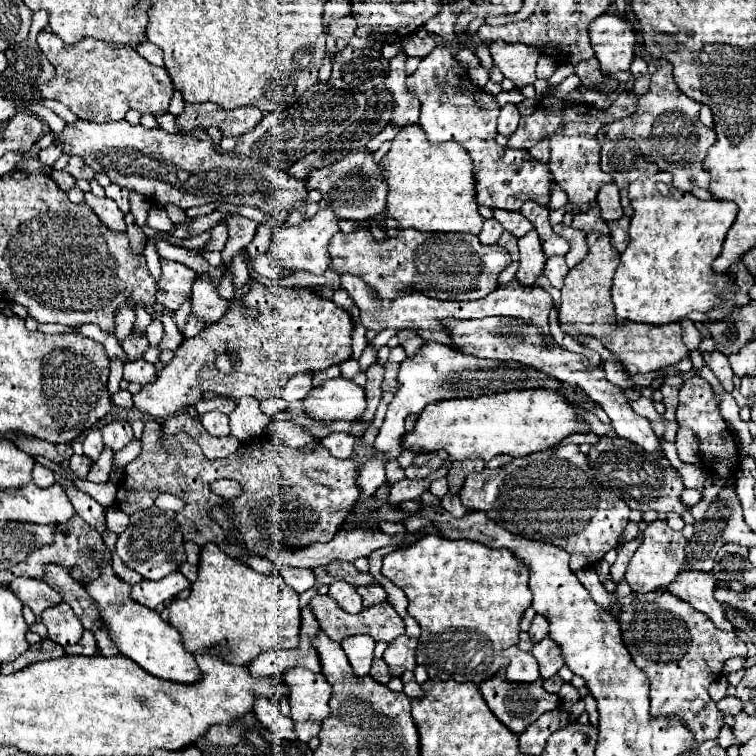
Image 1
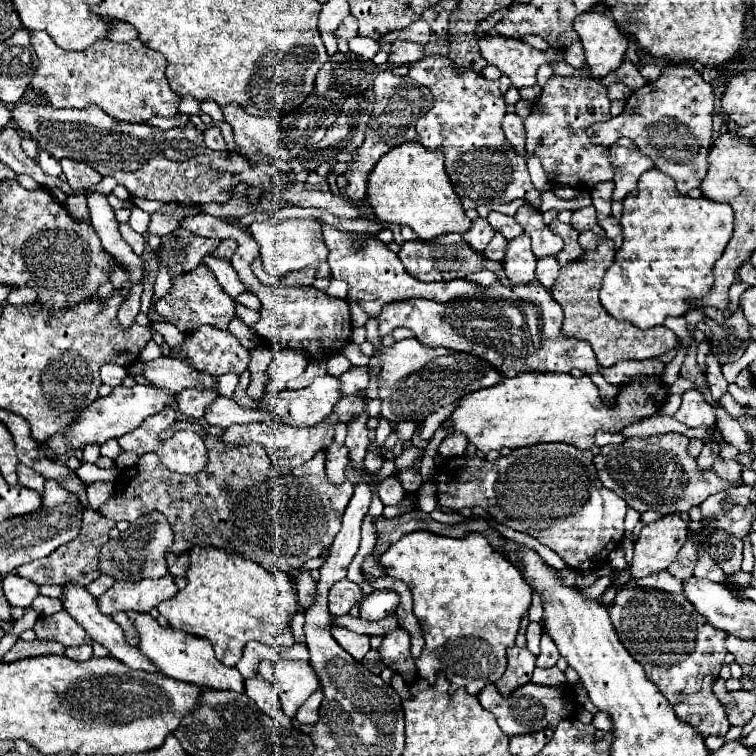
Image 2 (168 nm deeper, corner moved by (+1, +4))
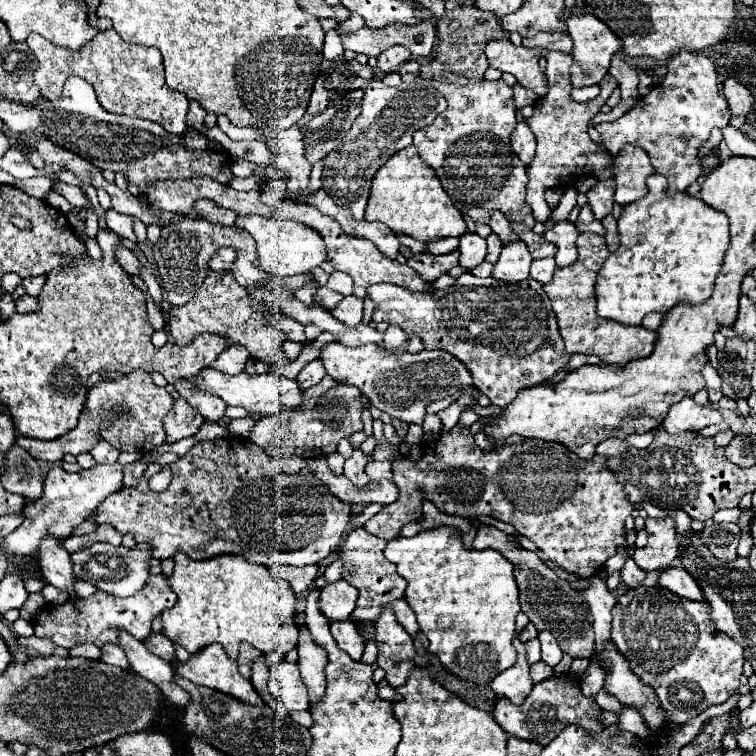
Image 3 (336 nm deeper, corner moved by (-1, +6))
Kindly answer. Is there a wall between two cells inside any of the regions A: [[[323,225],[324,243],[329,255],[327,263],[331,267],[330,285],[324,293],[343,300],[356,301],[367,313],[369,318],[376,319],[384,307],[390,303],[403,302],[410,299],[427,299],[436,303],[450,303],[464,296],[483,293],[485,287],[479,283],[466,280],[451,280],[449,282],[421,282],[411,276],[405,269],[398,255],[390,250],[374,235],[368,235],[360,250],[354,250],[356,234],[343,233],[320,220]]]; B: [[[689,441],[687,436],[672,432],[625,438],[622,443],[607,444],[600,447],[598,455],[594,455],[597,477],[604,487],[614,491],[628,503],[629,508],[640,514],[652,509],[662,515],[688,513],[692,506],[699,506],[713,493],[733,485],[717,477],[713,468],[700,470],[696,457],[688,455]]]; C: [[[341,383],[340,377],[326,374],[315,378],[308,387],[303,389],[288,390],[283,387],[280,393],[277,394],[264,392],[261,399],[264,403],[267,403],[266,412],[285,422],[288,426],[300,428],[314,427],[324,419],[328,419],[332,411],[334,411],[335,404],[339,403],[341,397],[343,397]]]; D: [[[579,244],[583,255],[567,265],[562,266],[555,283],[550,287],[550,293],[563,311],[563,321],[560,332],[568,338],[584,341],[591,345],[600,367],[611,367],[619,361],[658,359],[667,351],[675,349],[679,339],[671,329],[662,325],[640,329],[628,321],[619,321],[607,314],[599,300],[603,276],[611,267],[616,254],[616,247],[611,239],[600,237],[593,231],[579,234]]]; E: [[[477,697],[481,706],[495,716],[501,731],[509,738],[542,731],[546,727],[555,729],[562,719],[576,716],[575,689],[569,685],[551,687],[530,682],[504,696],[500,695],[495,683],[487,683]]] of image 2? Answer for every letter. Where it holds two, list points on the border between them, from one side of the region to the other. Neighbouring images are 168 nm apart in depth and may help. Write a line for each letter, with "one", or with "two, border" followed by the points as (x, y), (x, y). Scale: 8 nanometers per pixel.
A: two, border (331, 277), (343, 279), (348, 284), (347, 299)
B: one
C: one
D: one
E: one

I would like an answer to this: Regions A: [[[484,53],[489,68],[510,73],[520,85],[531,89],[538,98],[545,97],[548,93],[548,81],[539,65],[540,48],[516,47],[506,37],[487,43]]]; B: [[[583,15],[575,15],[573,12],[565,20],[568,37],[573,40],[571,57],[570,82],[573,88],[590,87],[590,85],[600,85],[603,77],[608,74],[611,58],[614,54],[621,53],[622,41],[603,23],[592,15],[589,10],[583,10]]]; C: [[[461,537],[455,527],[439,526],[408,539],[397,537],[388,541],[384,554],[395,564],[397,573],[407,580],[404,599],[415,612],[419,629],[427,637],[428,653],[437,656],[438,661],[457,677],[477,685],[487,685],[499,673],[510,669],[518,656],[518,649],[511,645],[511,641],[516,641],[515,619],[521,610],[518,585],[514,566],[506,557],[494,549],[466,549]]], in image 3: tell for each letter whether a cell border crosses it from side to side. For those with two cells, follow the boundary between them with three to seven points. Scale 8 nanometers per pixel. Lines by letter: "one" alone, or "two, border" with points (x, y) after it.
A: one
B: one
C: one

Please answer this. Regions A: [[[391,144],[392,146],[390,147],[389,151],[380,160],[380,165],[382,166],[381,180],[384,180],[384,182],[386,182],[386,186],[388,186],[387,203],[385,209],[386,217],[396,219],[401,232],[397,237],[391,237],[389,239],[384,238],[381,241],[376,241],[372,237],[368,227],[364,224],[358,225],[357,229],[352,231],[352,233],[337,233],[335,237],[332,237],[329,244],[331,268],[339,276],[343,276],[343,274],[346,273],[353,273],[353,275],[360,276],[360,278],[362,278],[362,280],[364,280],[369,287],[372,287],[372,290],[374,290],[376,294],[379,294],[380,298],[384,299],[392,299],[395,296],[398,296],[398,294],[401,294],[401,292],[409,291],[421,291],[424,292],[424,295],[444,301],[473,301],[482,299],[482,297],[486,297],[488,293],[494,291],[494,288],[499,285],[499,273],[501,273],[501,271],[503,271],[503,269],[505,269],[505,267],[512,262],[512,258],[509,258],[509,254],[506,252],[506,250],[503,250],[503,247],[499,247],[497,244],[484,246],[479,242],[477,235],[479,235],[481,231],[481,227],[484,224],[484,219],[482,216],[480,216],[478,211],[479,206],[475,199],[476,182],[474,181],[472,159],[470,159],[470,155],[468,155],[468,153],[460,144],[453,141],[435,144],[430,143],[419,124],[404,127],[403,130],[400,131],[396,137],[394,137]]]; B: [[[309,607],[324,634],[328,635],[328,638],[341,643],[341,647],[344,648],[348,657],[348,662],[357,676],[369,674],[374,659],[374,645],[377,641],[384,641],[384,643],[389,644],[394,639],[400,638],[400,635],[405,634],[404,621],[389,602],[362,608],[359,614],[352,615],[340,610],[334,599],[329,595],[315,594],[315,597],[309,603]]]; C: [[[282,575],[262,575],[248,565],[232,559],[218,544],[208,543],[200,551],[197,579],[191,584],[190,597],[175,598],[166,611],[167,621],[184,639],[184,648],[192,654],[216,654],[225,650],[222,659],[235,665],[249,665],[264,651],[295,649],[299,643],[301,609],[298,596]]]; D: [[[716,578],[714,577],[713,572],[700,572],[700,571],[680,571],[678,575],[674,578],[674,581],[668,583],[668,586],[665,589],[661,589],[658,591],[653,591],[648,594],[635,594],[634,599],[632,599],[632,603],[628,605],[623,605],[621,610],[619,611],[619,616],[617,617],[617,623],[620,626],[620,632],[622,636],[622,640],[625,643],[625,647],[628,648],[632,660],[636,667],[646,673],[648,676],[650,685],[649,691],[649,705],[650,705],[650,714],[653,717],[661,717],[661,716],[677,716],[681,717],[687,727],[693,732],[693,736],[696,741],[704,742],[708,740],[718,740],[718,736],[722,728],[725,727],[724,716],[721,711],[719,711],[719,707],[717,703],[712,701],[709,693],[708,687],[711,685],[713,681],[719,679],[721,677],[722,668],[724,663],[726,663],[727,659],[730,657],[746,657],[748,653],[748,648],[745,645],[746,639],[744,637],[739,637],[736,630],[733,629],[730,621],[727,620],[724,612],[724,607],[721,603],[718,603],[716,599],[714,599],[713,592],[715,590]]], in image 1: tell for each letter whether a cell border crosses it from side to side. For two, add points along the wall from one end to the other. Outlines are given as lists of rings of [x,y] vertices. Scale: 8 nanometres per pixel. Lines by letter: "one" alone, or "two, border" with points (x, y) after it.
A: two, border (401, 230), (403, 228), (412, 228), (431, 233), (460, 231), (476, 236)
B: two, border (341, 642), (345, 637), (361, 633), (367, 634), (375, 642)
C: one
D: two, border (663, 589), (689, 602), (697, 610), (703, 612), (719, 628), (726, 631), (735, 631)

